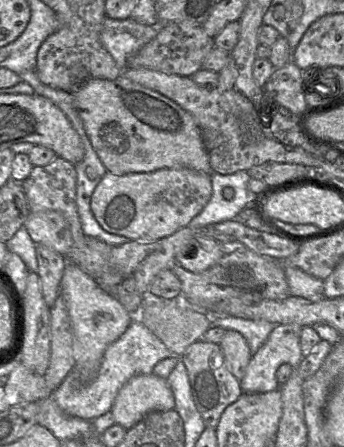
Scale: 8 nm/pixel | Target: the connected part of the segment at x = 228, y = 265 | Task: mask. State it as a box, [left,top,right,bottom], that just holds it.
[172,250,290,304]

